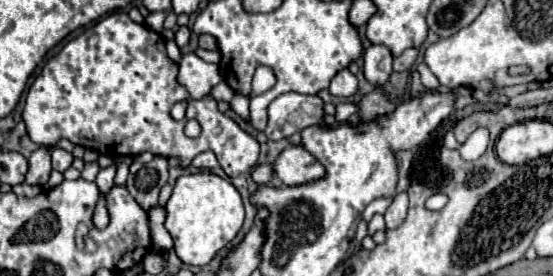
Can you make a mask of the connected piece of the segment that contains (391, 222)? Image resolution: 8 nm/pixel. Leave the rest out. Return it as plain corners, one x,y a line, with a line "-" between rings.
406,192
396,194
396,198
392,200
392,204
388,206
384,218
386,218
386,230
398,228
404,220
406,220
406,212
408,212
408,196

